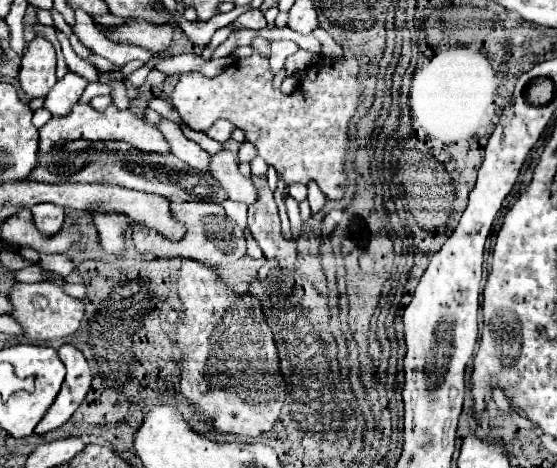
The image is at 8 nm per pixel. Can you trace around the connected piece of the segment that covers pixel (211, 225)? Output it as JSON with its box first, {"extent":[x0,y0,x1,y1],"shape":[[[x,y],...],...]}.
{"extent":[130,200,246,266],"shape":[[[204,200],[170,202],[170,204],[172,204],[172,208],[170,208],[172,220],[186,228],[184,238],[182,240],[166,240],[154,228],[148,228],[146,224],[140,224],[140,222],[132,222],[130,224],[132,240],[134,240],[134,246],[138,252],[152,252],[152,254],[164,256],[164,258],[192,258],[206,266],[230,264],[246,254],[246,242],[244,242],[242,228],[232,218],[226,216],[226,212],[220,204],[204,202]]]}

